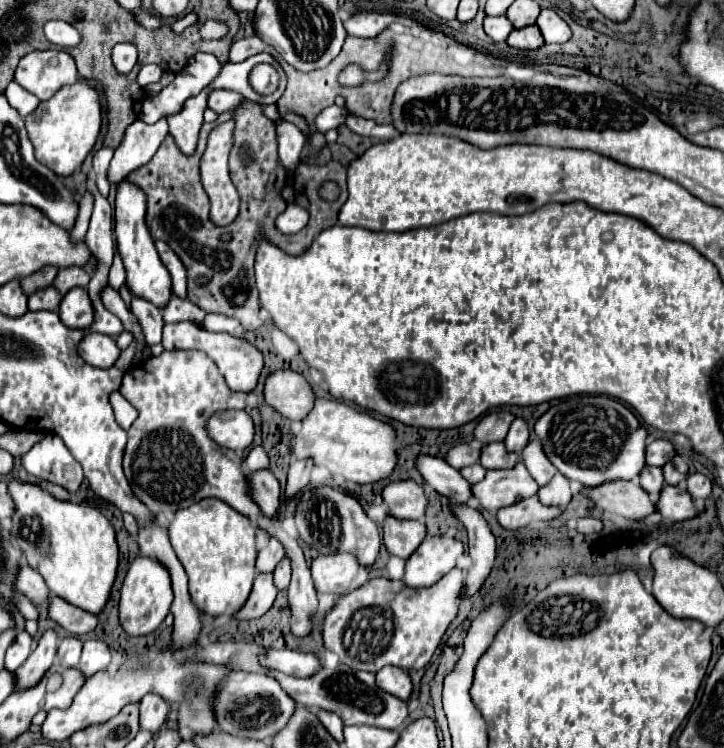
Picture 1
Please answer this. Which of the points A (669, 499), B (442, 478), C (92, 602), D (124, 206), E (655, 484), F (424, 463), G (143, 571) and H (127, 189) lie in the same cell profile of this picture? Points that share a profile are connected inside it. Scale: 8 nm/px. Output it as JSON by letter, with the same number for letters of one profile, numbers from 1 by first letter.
{"A":1,"B":2,"C":3,"D":4,"E":5,"F":2,"G":6,"H":4}

